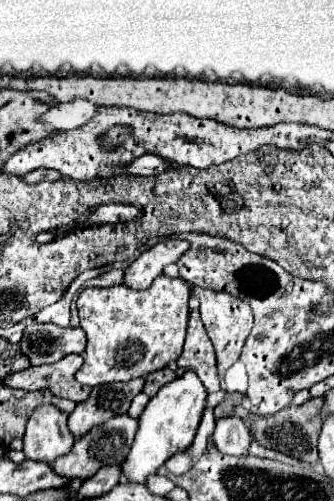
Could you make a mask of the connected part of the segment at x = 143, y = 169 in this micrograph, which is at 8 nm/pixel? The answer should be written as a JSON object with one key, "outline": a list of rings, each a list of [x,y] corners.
{"outline":[[[148,153],[148,155],[142,155],[140,159],[134,159],[132,163],[128,163],[128,165],[124,167],[124,173],[126,173],[126,175],[152,177],[152,175],[158,175],[158,173],[170,169],[170,167],[172,167],[172,165],[170,165],[168,161],[164,161],[162,157]]]}

